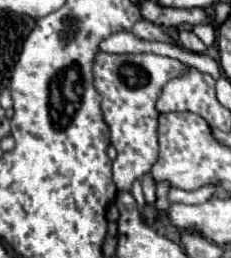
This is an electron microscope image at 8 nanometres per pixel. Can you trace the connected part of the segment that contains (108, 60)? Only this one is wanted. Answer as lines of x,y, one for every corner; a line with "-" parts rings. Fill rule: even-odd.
99,51
93,59
93,83
97,93
101,95
103,119
111,131
111,143
117,149
117,157
113,161
113,181
119,191
131,191
135,179
141,179
153,167
157,159
157,109
155,101
165,87
167,81
179,77
187,71
187,67
169,57
161,57
155,53
127,53
113,55

